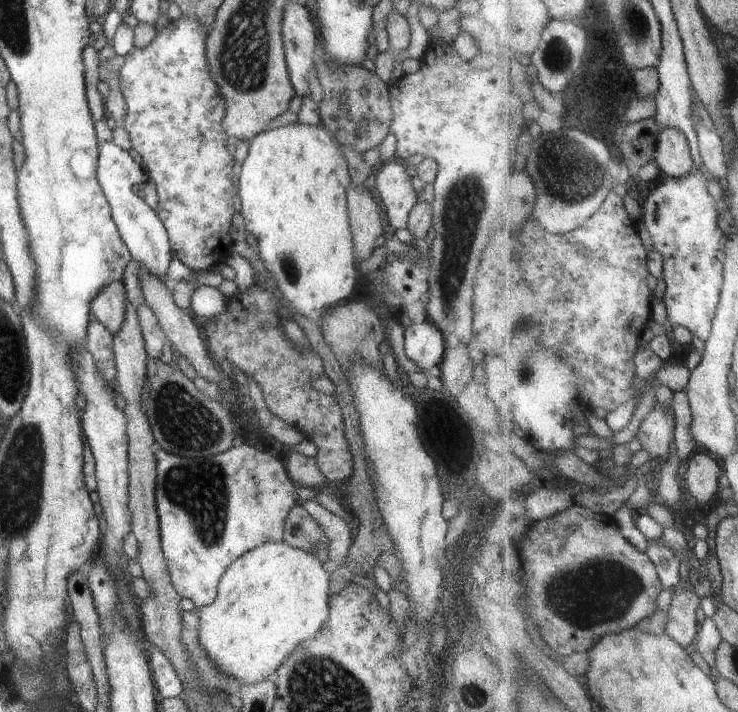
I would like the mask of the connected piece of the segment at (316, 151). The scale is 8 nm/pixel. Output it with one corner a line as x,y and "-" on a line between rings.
300,121
294,124
279,126
279,128
268,129
251,138
248,156
242,163
242,170
240,170
240,177
237,180
238,195
240,196
240,210
242,218
246,224
246,229
251,232
258,240
259,256
268,270
270,278
270,286
275,290
280,301
286,298
285,303
282,304
284,313
292,318
294,313
302,314
306,318
310,318
315,324
319,326
321,314
328,307
335,304
347,301
352,292
354,292
354,284
356,284
356,274
358,273
357,259
355,256
353,236
349,225
349,214
347,209
347,190
351,186
351,176
349,175
349,168
347,160
343,155
341,148
339,148
330,138
326,129
322,124
320,125
307,125

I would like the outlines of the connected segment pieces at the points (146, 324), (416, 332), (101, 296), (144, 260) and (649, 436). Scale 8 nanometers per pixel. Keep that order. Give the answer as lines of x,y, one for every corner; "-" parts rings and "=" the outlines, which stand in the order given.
138,304
135,308
139,325
145,340
145,349
149,357
160,359
168,340
161,324
152,309
146,304
=
404,320
406,356
424,372
439,366
448,347
441,332
428,320
414,324
=
112,281
90,303
90,314
98,319
113,336
124,322
127,294
121,281
=
114,141
104,143
100,148
100,168
98,168
97,179
100,180
101,189
104,190
104,196
110,204
112,218
124,244
128,247
133,260
140,262
146,272
157,276
163,283
168,283
165,274
174,256
167,230
156,211
136,195
135,185
144,183
148,178
144,166
136,163
132,156
=
658,403
652,413
646,418
640,428
640,438
642,443
652,450
652,456
666,456
670,454
670,444
674,438
674,428
676,420
673,410
664,412
664,408

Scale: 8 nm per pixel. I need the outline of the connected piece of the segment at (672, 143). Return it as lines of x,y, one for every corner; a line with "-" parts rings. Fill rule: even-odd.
666,127
659,136
659,150
655,154
664,175
681,179
696,169
689,138
683,130

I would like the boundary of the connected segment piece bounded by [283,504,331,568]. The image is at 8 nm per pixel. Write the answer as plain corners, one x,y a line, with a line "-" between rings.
294,505
286,515
283,541
314,555
324,566
331,568
327,545
329,535
302,505

